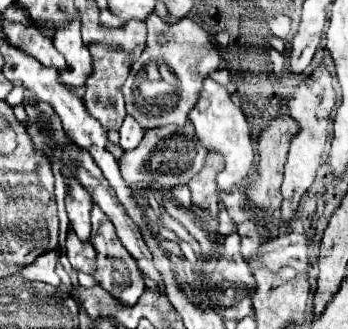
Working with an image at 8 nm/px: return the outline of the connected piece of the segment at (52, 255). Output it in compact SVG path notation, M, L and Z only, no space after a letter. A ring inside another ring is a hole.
M59 251L43 253L41 257L37 257L37 261L33 265L23 269L23 277L27 281L43 281L43 283L49 283L53 287L59 287L61 279L55 271L57 263L59 263Z

